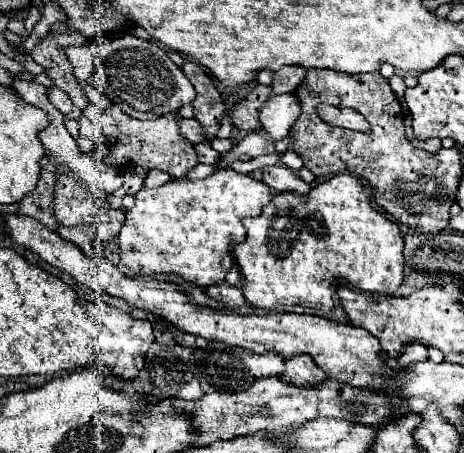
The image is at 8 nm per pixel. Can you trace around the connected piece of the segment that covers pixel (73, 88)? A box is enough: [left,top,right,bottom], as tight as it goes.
[32,30,88,110]

